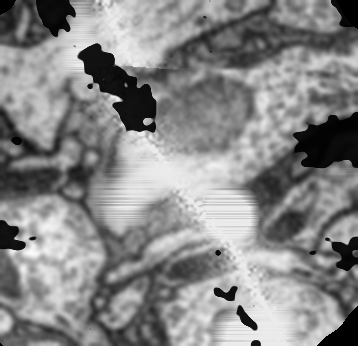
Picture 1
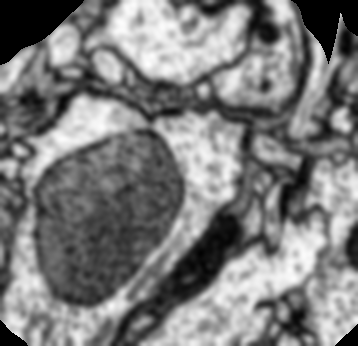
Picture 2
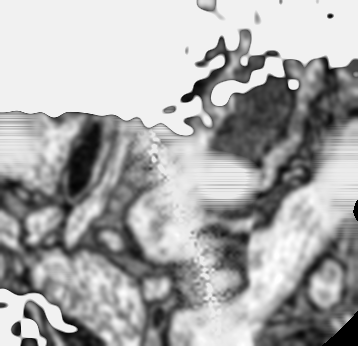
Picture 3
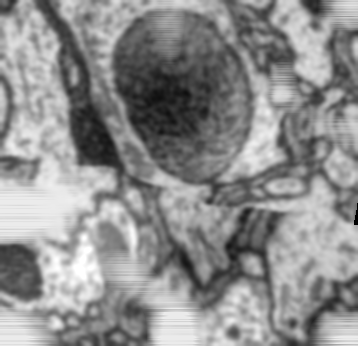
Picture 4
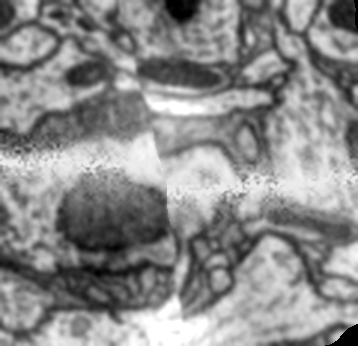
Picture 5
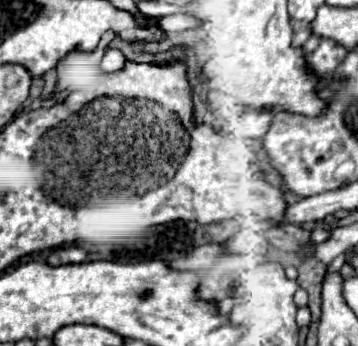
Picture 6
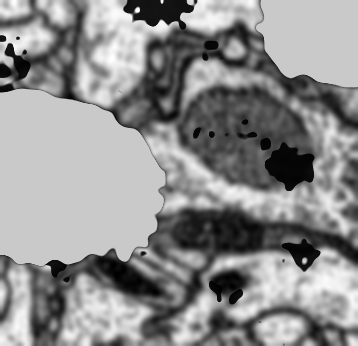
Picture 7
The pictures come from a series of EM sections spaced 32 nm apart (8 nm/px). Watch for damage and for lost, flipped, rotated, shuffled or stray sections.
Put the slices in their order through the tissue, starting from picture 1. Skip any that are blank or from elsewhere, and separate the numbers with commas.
1, 5, 3, 7, 6, 4, 2

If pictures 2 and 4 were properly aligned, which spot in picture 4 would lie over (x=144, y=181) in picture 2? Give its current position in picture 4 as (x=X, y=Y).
(x=185, y=150)

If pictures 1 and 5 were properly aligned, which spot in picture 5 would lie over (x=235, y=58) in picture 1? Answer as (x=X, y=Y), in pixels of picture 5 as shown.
(x=97, y=275)

